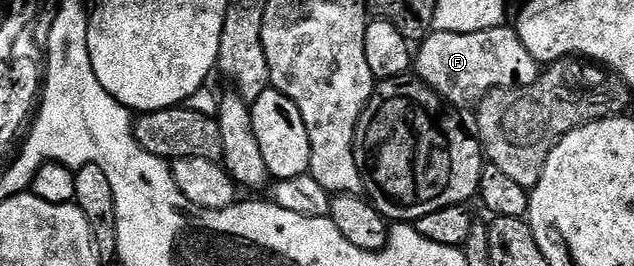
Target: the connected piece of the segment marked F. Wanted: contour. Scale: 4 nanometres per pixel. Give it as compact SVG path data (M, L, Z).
M502 25L471 33L432 30L418 44L413 59L418 78L432 87L444 104L452 108L478 104L480 99L500 87L533 85L541 74L541 64L520 41L518 30L511 28L510 31L508 27Z

